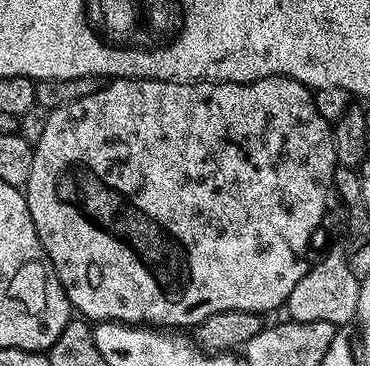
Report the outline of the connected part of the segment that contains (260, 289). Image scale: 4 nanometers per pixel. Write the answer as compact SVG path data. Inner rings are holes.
M276 76L273 78L258 78L255 82L209 82L206 80L172 80L169 82L158 82L152 78L116 78L108 81L97 92L85 96L76 102L70 102L64 106L58 106L56 110L50 111L47 115L45 132L41 132L41 140L34 143L35 155L33 156L33 172L29 172L29 180L25 187L27 203L29 204L29 216L33 216L33 228L37 228L37 236L57 272L57 276L63 285L63 291L67 293L67 299L71 301L72 307L79 310L84 319L92 323L97 322L125 322L128 324L150 324L156 328L183 328L188 326L194 328L200 322L204 322L209 316L217 312L229 312L230 310L248 310L254 314L264 312L275 312L279 306L286 303L289 292L293 292L297 280L305 276L309 268L309 262L303 257L307 254L307 245L315 234L315 229L323 222L323 213L327 210L327 193L332 193L335 180L337 163L335 161L335 149L333 148L333 136L331 131L332 123L323 119L321 112L317 112L315 95L306 86L302 86L294 78ZM243 284L255 284L255 294L243 294Z

